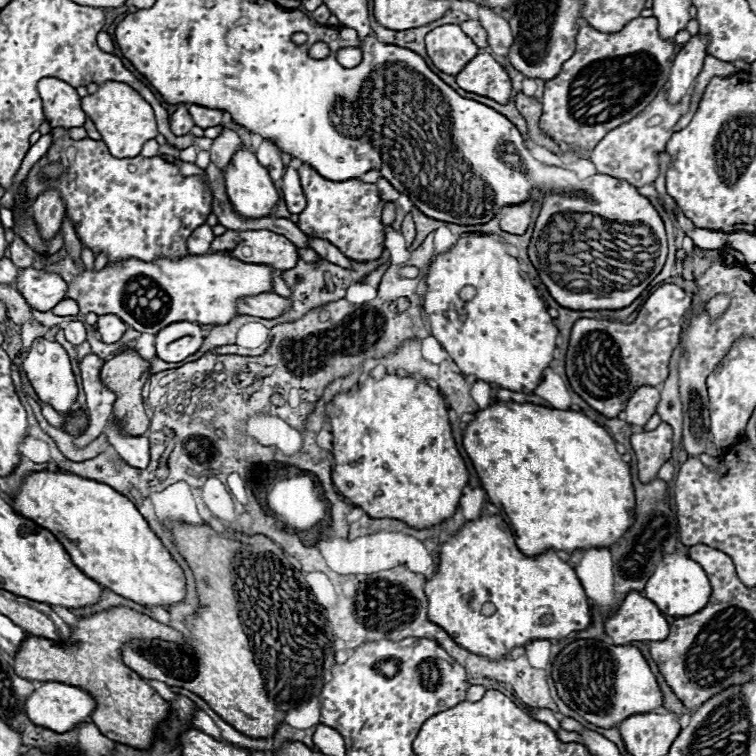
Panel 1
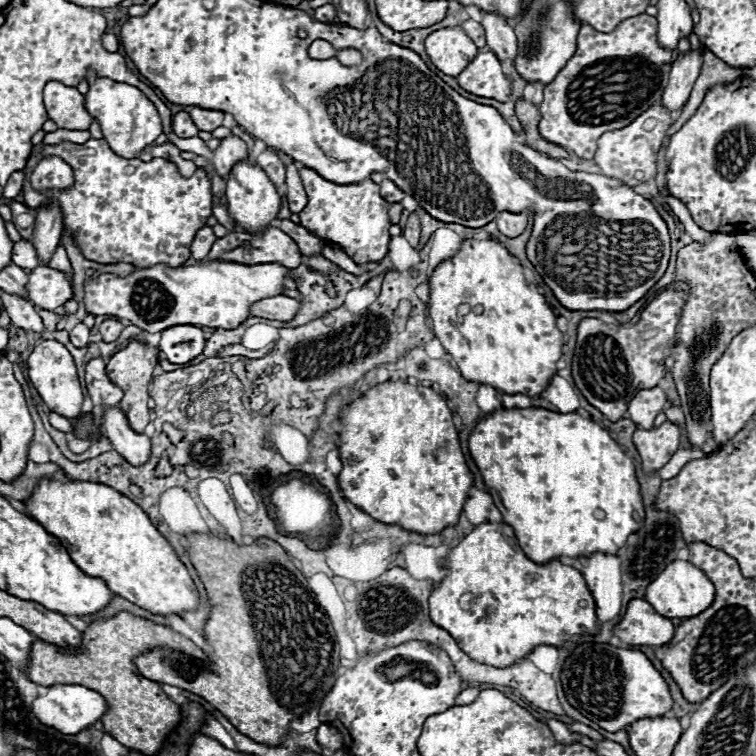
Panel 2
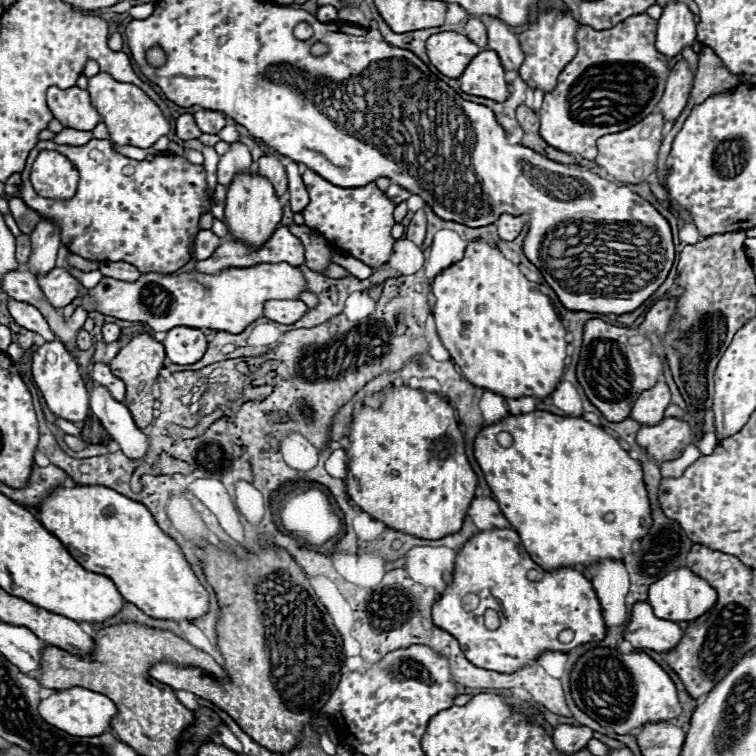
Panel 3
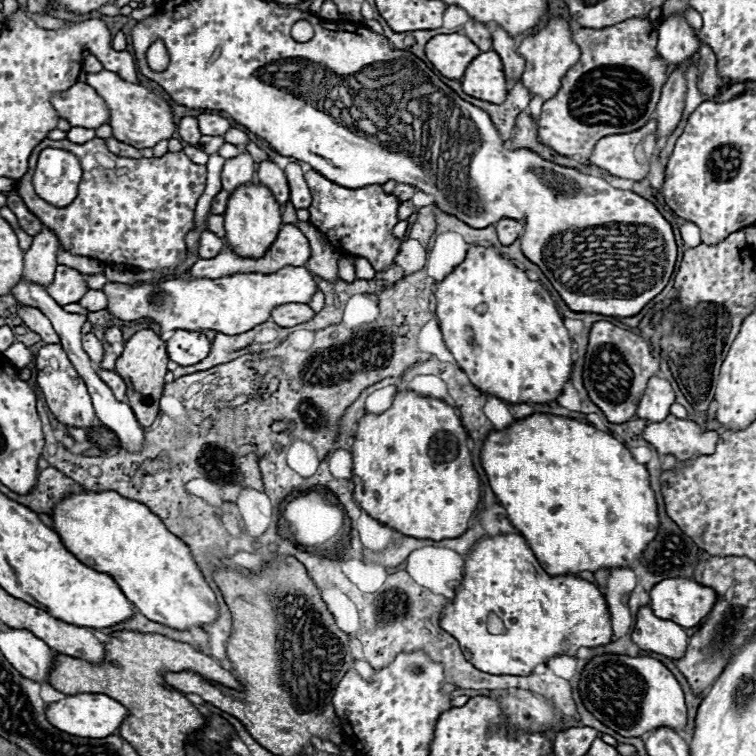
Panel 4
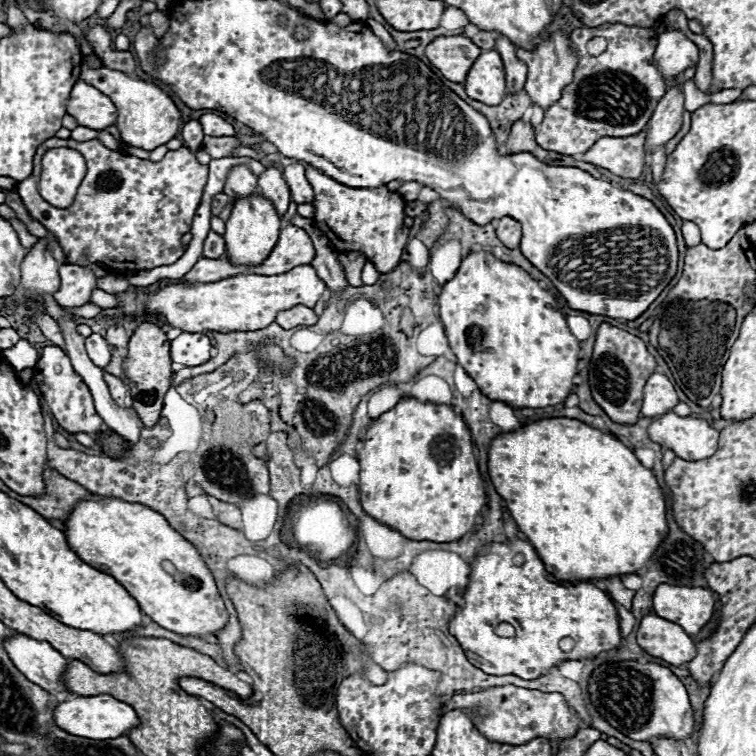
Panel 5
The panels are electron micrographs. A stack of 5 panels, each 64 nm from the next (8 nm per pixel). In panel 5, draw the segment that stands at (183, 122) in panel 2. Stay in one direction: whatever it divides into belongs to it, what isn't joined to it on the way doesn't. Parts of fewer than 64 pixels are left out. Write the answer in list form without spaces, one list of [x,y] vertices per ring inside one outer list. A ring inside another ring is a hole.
[[[196,120],[186,122],[184,128],[182,128],[182,140],[184,140],[186,148],[190,148],[192,152],[200,150],[202,148],[202,140],[204,140],[204,132],[202,132],[200,122],[196,122]]]

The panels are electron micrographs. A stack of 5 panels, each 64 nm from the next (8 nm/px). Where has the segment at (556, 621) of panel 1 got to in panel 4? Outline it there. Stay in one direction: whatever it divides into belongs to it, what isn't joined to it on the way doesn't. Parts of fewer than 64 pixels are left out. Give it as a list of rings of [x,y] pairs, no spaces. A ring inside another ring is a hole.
[[[500,534],[480,540],[468,554],[464,562],[464,580],[456,590],[456,598],[446,606],[442,612],[442,628],[452,634],[468,658],[478,670],[488,674],[512,674],[512,676],[528,676],[534,672],[536,666],[546,664],[554,656],[562,656],[564,650],[560,648],[562,640],[570,640],[570,648],[566,650],[568,656],[576,656],[580,648],[598,648],[612,642],[612,622],[610,610],[606,604],[604,594],[598,590],[596,584],[586,582],[578,576],[550,576],[540,562],[536,560],[534,552],[526,544],[520,534]],[[496,612],[504,620],[508,632],[506,634],[490,634],[486,628],[488,614]]]

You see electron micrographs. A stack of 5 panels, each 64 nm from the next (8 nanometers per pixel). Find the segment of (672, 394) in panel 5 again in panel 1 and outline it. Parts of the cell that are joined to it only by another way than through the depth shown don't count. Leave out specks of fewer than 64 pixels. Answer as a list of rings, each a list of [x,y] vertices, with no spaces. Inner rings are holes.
[[[640,386],[634,396],[628,400],[626,410],[624,410],[624,420],[632,426],[644,428],[648,420],[656,414],[660,402],[660,390],[654,386]]]

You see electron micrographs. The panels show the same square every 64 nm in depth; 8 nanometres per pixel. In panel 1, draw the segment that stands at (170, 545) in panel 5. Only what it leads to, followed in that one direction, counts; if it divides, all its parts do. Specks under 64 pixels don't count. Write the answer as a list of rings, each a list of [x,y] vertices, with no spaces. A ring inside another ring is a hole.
[[[32,472],[26,476],[20,492],[14,496],[14,510],[38,526],[50,530],[72,556],[72,562],[92,580],[100,582],[104,588],[134,600],[142,606],[162,606],[168,608],[186,598],[186,578],[184,570],[166,550],[162,540],[150,530],[146,518],[138,508],[120,492],[106,484],[80,478],[68,472]]]

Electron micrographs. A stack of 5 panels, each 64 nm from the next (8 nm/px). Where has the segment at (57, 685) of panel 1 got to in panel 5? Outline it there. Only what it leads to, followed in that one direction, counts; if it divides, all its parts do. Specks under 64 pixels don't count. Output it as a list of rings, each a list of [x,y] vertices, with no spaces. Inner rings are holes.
[[[78,696],[76,700],[66,700],[62,704],[58,704],[58,708],[54,710],[54,720],[56,724],[80,738],[90,738],[90,740],[110,740],[110,738],[118,738],[128,734],[132,728],[140,726],[140,718],[134,712],[132,706],[128,706],[126,702],[120,702],[112,696]]]

